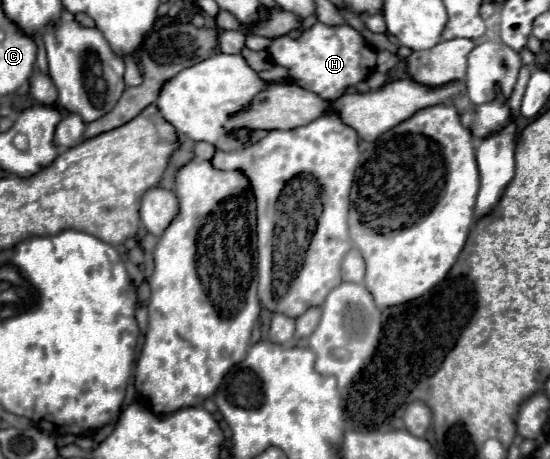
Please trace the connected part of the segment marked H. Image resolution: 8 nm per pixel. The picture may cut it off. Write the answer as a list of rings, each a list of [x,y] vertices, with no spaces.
[[[316,22],[310,30],[306,30],[298,40],[292,38],[274,38],[268,46],[270,60],[288,68],[288,80],[324,96],[328,100],[344,94],[346,88],[356,86],[360,80],[376,68],[376,50],[352,28],[352,26],[324,26]]]

